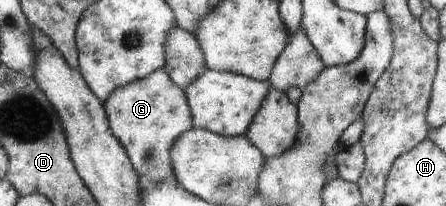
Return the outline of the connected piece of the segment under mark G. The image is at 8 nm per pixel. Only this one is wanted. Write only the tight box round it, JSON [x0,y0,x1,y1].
[104,68,193,187]

